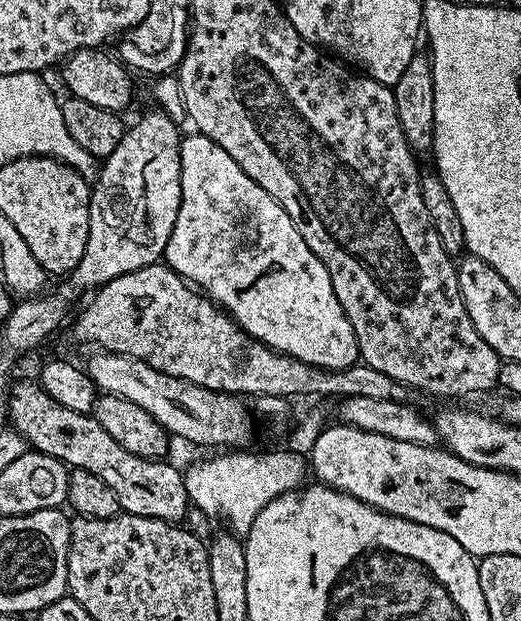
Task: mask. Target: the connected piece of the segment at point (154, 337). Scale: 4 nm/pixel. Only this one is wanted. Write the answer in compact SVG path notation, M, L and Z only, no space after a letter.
M160 261L134 273L114 277L114 281L104 284L89 299L92 300L88 308L76 319L76 335L82 342L97 343L100 346L97 348L104 353L138 357L138 361L146 361L146 365L170 377L202 385L211 391L225 391L237 397L273 395L287 400L291 400L292 395L340 395L341 400L371 397L377 401L399 403L409 402L410 399L410 389L406 384L394 381L394 377L386 377L386 373L378 373L378 369L366 362L358 361L354 366L341 371L327 371L272 350L262 341L247 335L224 308L216 306L207 295Z

